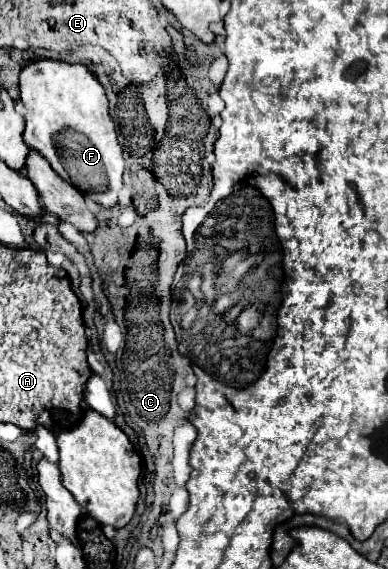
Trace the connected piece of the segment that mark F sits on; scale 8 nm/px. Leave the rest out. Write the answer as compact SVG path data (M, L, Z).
M34 61L20 73L20 99L24 105L26 119L24 143L38 151L62 179L72 183L88 199L106 209L116 207L118 193L124 187L124 159L122 147L118 143L116 125L108 113L108 99L98 79L84 65L70 65L62 61Z

